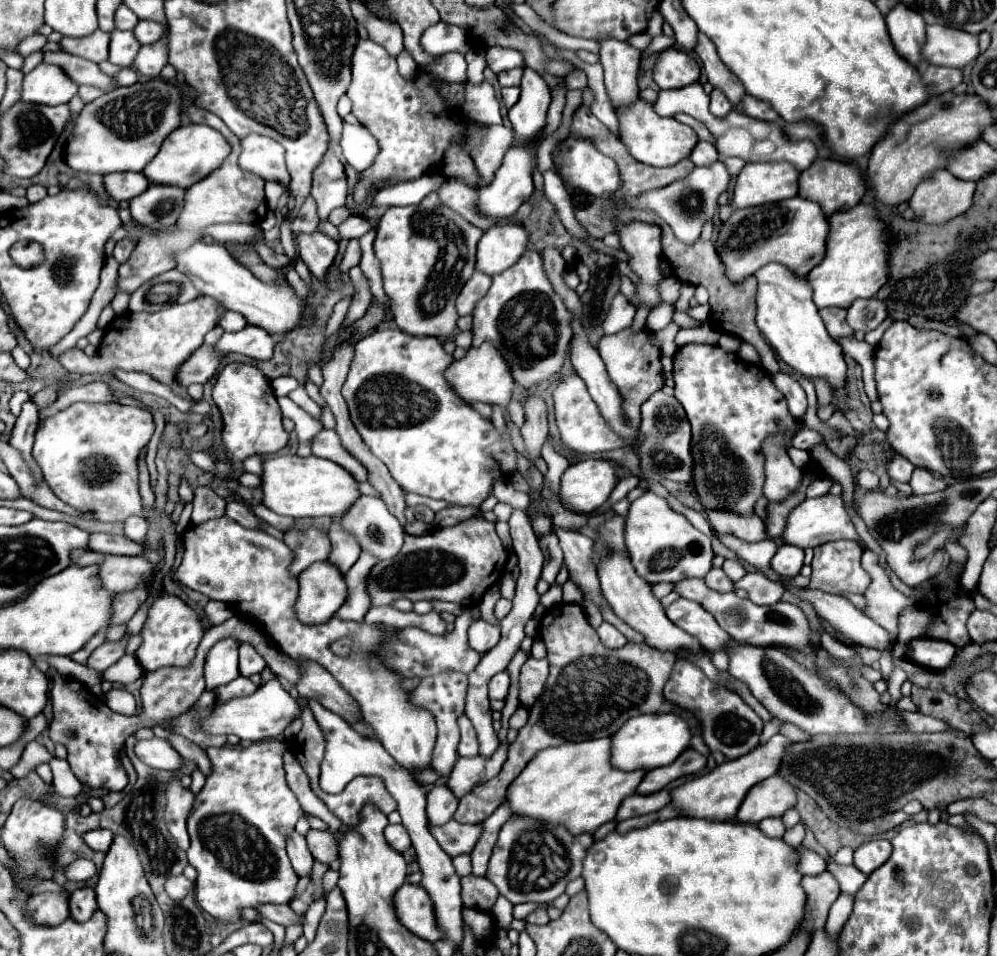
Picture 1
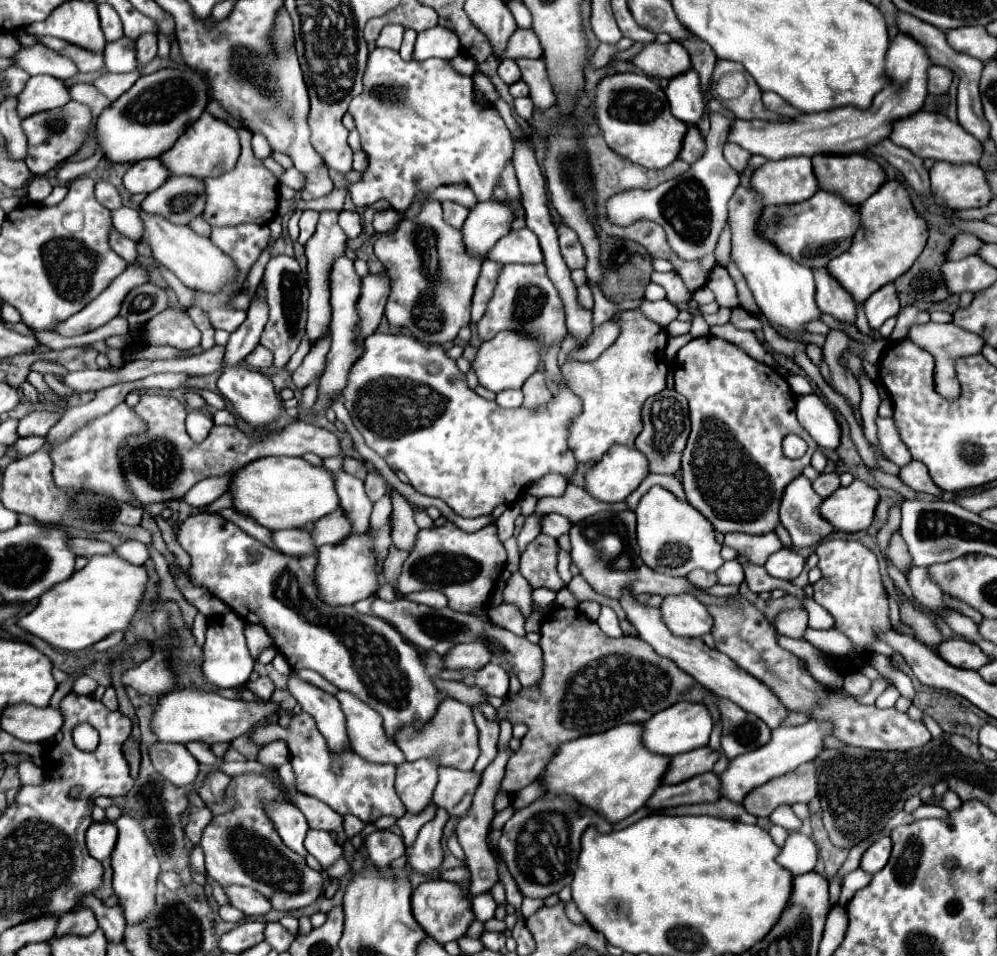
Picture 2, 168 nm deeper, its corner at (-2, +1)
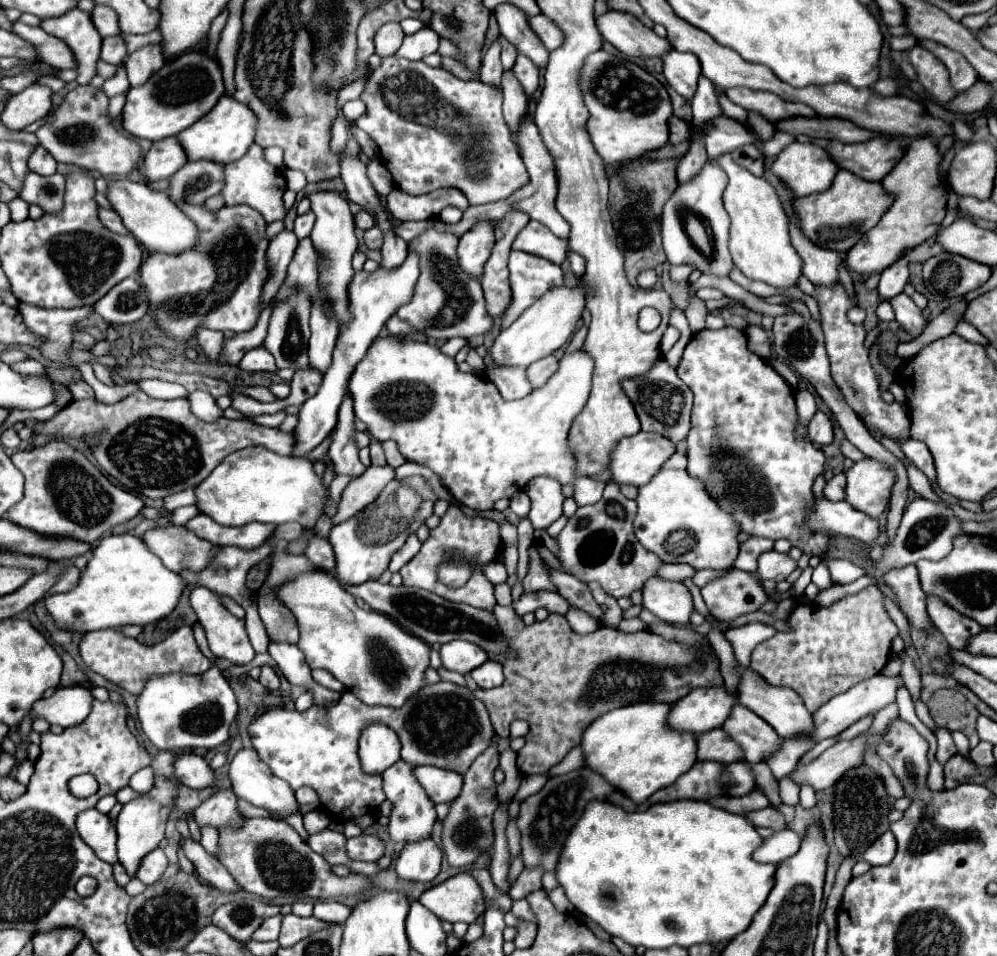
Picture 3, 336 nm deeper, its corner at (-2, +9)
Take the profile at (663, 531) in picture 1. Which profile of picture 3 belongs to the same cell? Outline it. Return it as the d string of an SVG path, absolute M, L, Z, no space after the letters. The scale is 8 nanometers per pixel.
M661 470L649 484L639 488L635 536L639 542L663 562L685 562L693 568L731 568L737 552L739 526L723 512L699 480L687 476L687 470Z

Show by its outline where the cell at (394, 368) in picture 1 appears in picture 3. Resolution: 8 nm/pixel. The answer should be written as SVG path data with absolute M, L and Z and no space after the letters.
M375 338L367 350L363 362L357 364L351 380L349 392L353 398L353 412L359 420L367 424L367 432L373 440L393 440L405 460L431 468L445 488L465 506L473 510L491 510L499 498L509 498L509 494L519 492L531 478L549 476L561 484L571 484L575 502L579 506L595 504L605 488L605 482L577 476L577 460L571 454L569 430L577 414L585 408L591 392L591 372L593 358L583 350L565 352L559 360L557 372L549 382L521 400L507 402L501 398L493 382L485 382L479 376L465 374L457 368L451 356L445 356L437 346L419 342L413 338Z

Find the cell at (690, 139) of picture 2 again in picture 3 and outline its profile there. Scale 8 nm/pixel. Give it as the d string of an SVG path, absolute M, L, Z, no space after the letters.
M671 116L671 120L669 120L669 142L681 144L681 142L687 142L689 136L691 136L691 124L677 118L677 116Z

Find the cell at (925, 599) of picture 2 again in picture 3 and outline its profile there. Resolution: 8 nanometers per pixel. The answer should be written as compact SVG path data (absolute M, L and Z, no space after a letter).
M927 594L927 612L951 648L963 650L967 638L981 630L981 626L975 620L961 616L961 612L953 610L939 596Z

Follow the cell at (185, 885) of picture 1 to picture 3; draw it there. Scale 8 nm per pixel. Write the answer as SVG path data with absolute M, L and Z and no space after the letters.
M157 848L155 852L151 852L151 856L145 856L145 860L139 868L139 880L147 886L155 884L155 882L161 880L165 868L167 868L167 858L165 858L163 850Z

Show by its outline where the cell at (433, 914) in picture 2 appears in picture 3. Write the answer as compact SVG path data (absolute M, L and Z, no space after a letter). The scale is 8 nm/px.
M459 872L445 882L431 886L419 902L445 922L475 922L485 912L483 892L469 872Z

